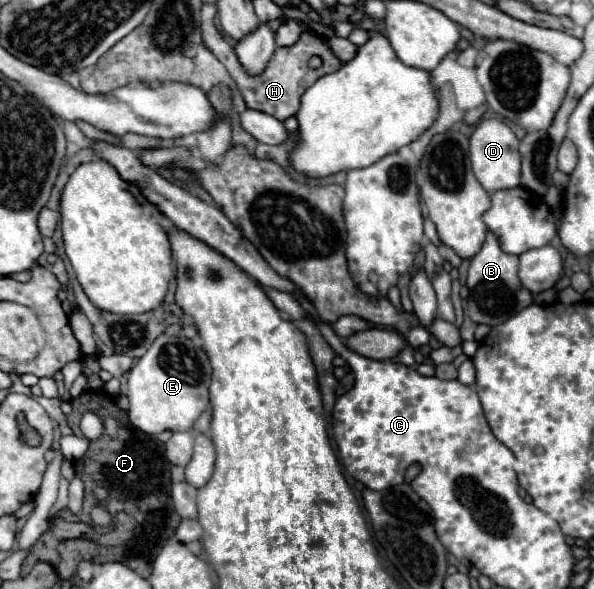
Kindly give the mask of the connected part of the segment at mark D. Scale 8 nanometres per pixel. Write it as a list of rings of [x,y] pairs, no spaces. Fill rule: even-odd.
[[[485,119],[475,127],[469,139],[469,157],[471,157],[475,179],[481,183],[481,187],[487,193],[495,193],[495,191],[511,189],[519,185],[521,157],[519,157],[517,147],[519,147],[519,139],[511,131],[511,127],[499,119]]]

